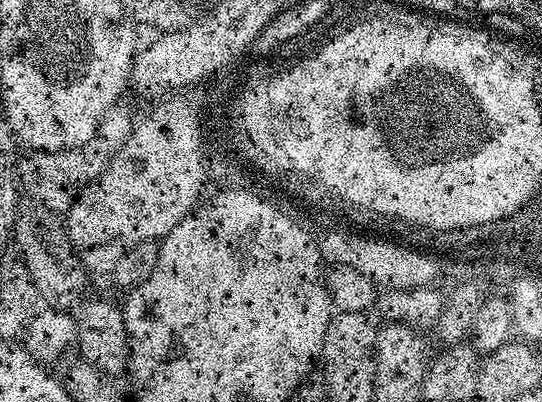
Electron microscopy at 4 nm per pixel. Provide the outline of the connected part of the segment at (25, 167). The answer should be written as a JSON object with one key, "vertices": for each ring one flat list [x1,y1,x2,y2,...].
{"vertices":[[122,101,107,109,99,129,95,129,95,137,91,137,91,141,83,141,83,145,66,151,26,150,17,160,17,177,20,186,32,198,43,201,43,205,47,205,52,211,68,212,77,200,77,196,90,183,97,182,97,178,104,173,109,162,115,157,115,153,123,149,127,137,131,137,135,118,133,119,133,111,127,103]]}

